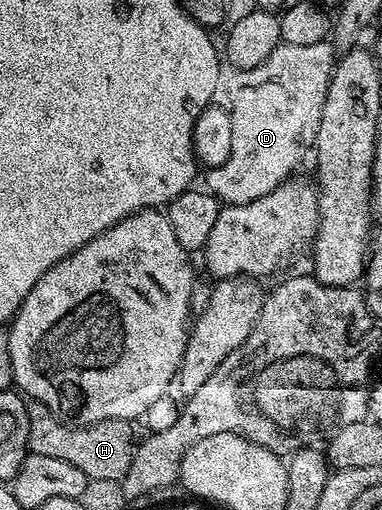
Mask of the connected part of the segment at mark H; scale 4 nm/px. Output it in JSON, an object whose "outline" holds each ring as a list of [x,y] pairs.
{"outline":[[[29,405],[29,451],[47,455],[51,459],[63,459],[83,471],[89,480],[113,479],[122,481],[131,467],[135,448],[134,426],[128,421],[107,419],[94,425],[70,425],[56,417],[46,405]]]}

